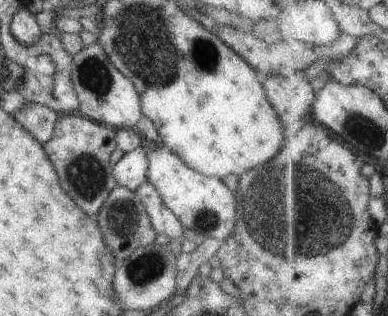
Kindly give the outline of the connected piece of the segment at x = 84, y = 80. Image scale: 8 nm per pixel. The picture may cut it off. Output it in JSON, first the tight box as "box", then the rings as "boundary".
{"box":[71,40,143,129],"boundary":[[[99,40],[90,46],[84,46],[81,52],[73,55],[71,79],[81,104],[79,113],[83,117],[115,129],[135,129],[139,118],[143,116],[141,98],[133,82],[109,62],[107,52],[99,44]]]}

